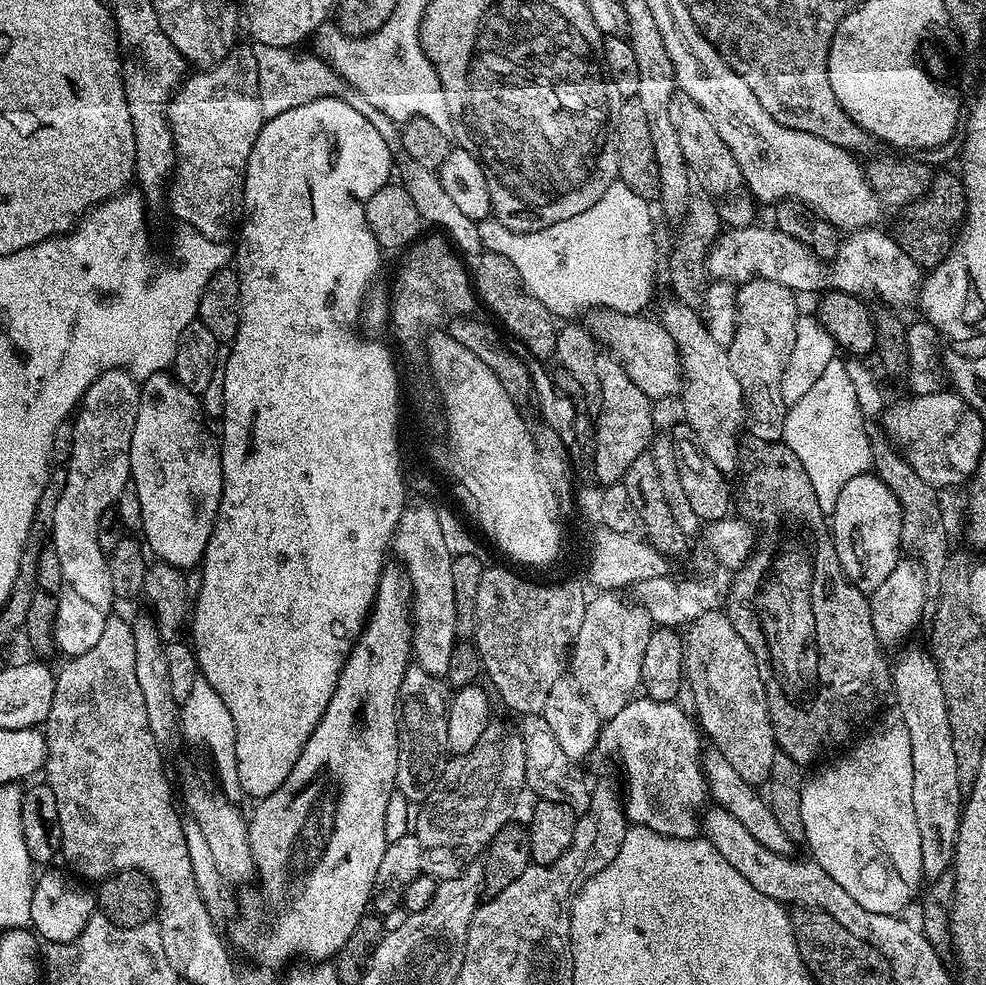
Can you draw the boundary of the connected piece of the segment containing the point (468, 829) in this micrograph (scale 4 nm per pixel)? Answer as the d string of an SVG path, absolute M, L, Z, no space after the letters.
M490 722L486 730L482 730L482 738L478 738L474 750L466 750L466 754L449 759L432 792L419 805L420 813L417 816L415 813L414 835L424 848L422 866L424 872L436 877L437 881L448 880L468 867L487 849L494 834L498 834L502 826L513 823L516 799L519 798L520 791L525 791L526 750L522 746L520 733L513 725L511 728L508 724L496 723Z

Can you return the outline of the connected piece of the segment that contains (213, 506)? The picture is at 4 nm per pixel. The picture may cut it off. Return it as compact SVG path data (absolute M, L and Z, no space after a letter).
M159 372L150 378L146 378L140 384L140 401L138 402L138 418L134 422L134 436L130 438L130 470L132 475L130 477L131 483L136 485L136 493L138 494L138 502L142 502L142 522L140 528L143 543L146 545L147 551L152 552L157 561L162 564L169 564L181 570L195 569L197 565L203 561L204 551L210 542L210 534L214 530L214 522L218 514L218 506L222 498L222 486L224 479L222 478L222 462L220 461L220 445L217 437L212 437L210 429L204 425L204 416L200 413L200 404L197 393L186 390L181 386L180 381L176 379L175 375L168 372Z

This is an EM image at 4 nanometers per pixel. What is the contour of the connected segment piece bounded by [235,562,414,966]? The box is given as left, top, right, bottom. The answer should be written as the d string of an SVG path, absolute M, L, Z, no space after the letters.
M396 562L385 563L368 622L346 658L324 716L302 754L298 754L298 762L294 762L294 770L290 770L286 782L274 794L263 797L247 821L260 896L254 897L245 908L243 905L235 921L236 936L245 954L257 956L264 963L261 965L284 964L295 956L305 956L308 962L331 961L369 911L378 866L390 843L386 806L390 794L396 791L398 774L396 703L402 678L414 660L411 603L412 584L403 567Z

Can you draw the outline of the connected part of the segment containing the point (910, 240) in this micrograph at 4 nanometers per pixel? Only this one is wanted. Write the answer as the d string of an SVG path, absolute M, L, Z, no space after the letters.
M948 172L937 173L925 195L901 211L901 217L892 235L902 246L902 250L905 250L921 269L931 270L948 256L954 244L955 232L963 223L966 212L967 200L961 177Z

